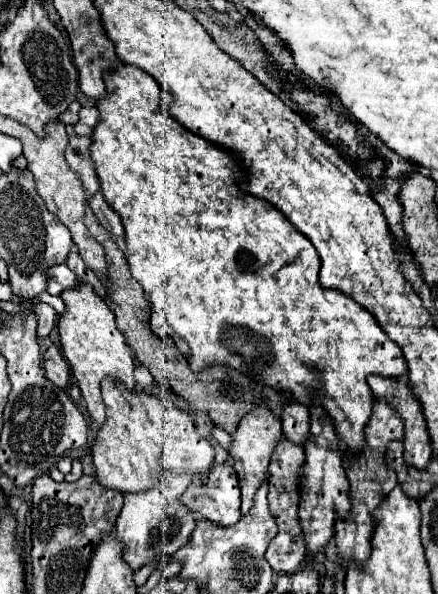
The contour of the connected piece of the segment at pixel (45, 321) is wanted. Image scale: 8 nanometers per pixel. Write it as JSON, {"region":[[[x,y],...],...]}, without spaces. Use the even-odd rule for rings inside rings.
{"region":[[[41,302],[41,304],[37,304],[35,316],[37,316],[37,334],[39,334],[41,338],[49,336],[49,332],[51,332],[53,326],[55,326],[55,318],[57,318],[55,310],[53,310],[49,304],[43,304],[43,302]]]}

